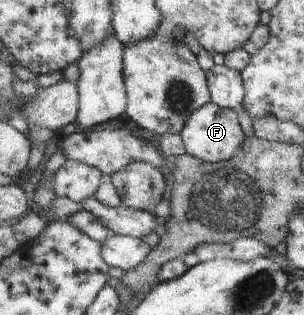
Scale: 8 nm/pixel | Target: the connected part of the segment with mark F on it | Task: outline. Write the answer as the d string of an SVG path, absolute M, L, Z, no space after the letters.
M214 102L200 108L191 118L188 118L187 125L184 126L180 136L187 147L187 153L208 164L230 162L246 139L240 127L238 113L233 109L220 107Z

